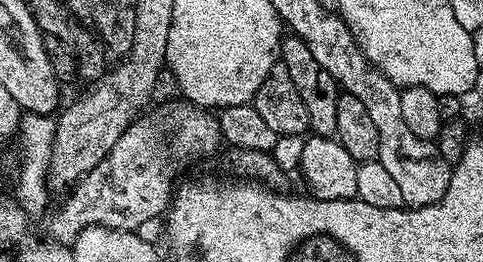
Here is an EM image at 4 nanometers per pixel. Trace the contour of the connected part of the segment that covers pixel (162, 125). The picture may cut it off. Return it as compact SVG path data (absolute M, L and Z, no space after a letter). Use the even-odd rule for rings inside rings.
M188 102L180 103L171 105L162 114L161 120L155 121L154 124L145 120L146 118L134 120L131 126L127 126L119 142L111 146L107 158L103 158L99 166L95 166L78 184L68 189L61 209L49 220L50 234L48 235L54 241L63 245L72 245L77 235L90 224L114 228L120 232L137 232L144 224L151 223L157 215L160 217L168 209L175 191L175 181L178 179L176 178L177 164L173 160L197 160L200 156L211 155L223 144L220 119L210 109L199 108Z

